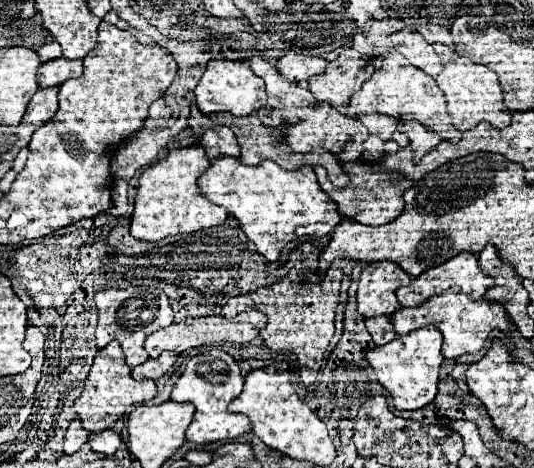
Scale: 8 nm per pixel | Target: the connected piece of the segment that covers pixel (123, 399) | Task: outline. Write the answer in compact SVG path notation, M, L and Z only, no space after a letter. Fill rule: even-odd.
M111 341L109 345L99 349L99 353L91 365L91 371L85 379L85 387L79 395L79 399L75 399L73 407L87 431L103 431L103 429L111 429L113 423L119 417L123 417L125 409L129 409L131 405L145 403L149 399L153 399L155 395L157 395L155 381L153 379L135 381L131 377L131 367L125 363L119 341Z

